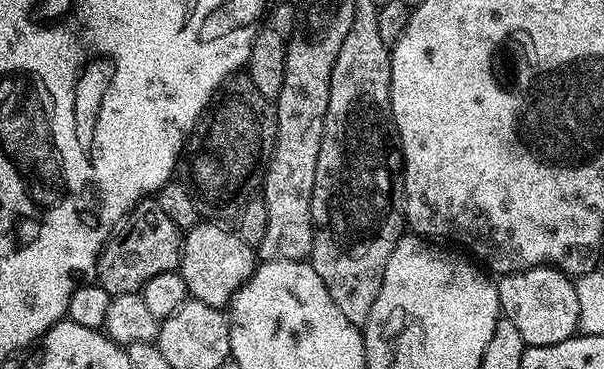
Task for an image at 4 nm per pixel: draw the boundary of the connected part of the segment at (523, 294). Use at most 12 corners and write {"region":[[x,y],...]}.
{"region":[[556,267],[496,280],[530,347],[578,334],[576,282]]}

